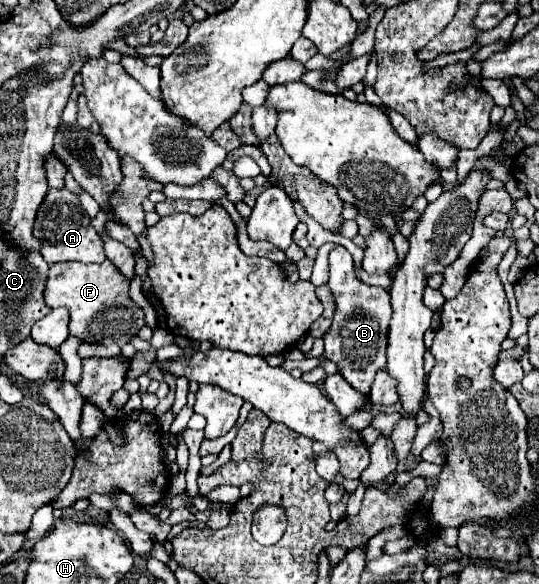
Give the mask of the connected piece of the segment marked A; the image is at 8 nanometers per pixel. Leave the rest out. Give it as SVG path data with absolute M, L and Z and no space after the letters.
M49 189L39 215L35 219L33 235L41 241L41 255L51 263L59 261L79 261L79 263L101 263L105 259L103 241L91 225L89 217L81 211L79 199L67 189Z

